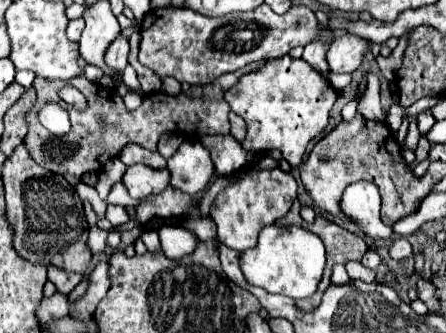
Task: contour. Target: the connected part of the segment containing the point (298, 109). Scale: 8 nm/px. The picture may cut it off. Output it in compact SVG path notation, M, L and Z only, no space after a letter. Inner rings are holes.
M286 55L266 61L256 71L242 75L240 81L224 93L224 99L250 127L244 139L246 151L276 149L292 167L296 167L302 161L308 141L326 127L330 107L336 101L336 91L304 59Z

